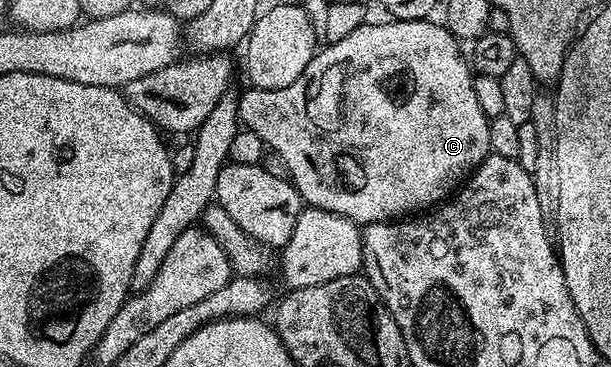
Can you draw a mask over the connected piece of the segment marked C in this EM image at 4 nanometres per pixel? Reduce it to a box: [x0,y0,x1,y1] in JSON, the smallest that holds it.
[239,19,490,226]

